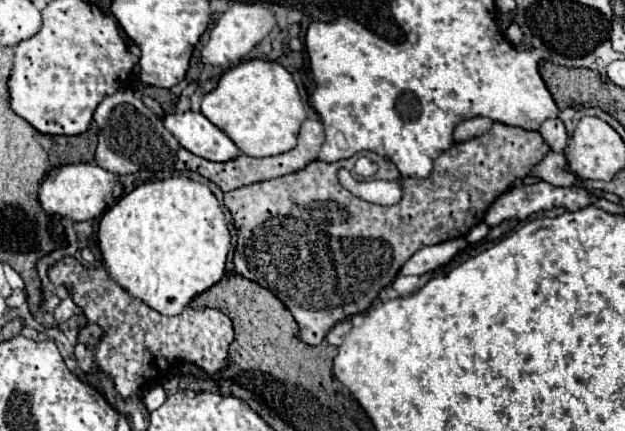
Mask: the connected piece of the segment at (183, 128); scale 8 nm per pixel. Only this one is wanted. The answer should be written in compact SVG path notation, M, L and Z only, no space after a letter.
M186 111L166 115L164 127L184 149L208 161L230 161L240 155L240 149L232 143L232 139L212 125L202 113Z

